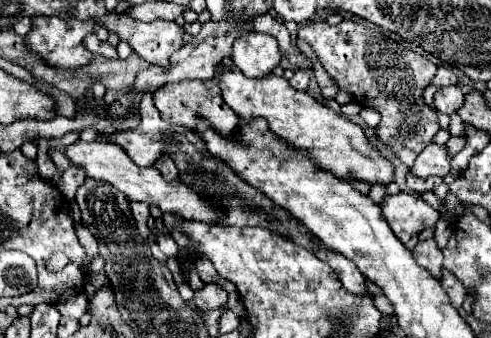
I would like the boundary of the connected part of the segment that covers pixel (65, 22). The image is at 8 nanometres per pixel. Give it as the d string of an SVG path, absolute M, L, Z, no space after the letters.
M31 16L31 30L25 36L25 46L41 56L53 68L83 68L93 62L93 54L83 46L83 38L93 32L95 20L59 18L59 16Z

